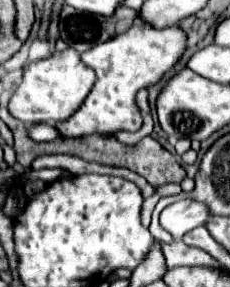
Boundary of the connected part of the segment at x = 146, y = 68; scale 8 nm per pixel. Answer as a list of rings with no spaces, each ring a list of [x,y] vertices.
[[[137,21],[129,31],[121,33],[119,37],[91,47],[81,55],[81,59],[97,73],[97,83],[93,85],[79,111],[71,119],[55,123],[55,127],[61,131],[63,137],[83,137],[91,133],[115,135],[117,131],[139,131],[141,111],[135,105],[137,91],[157,85],[163,75],[179,63],[185,49],[187,33],[179,25],[155,29],[145,21]]]

